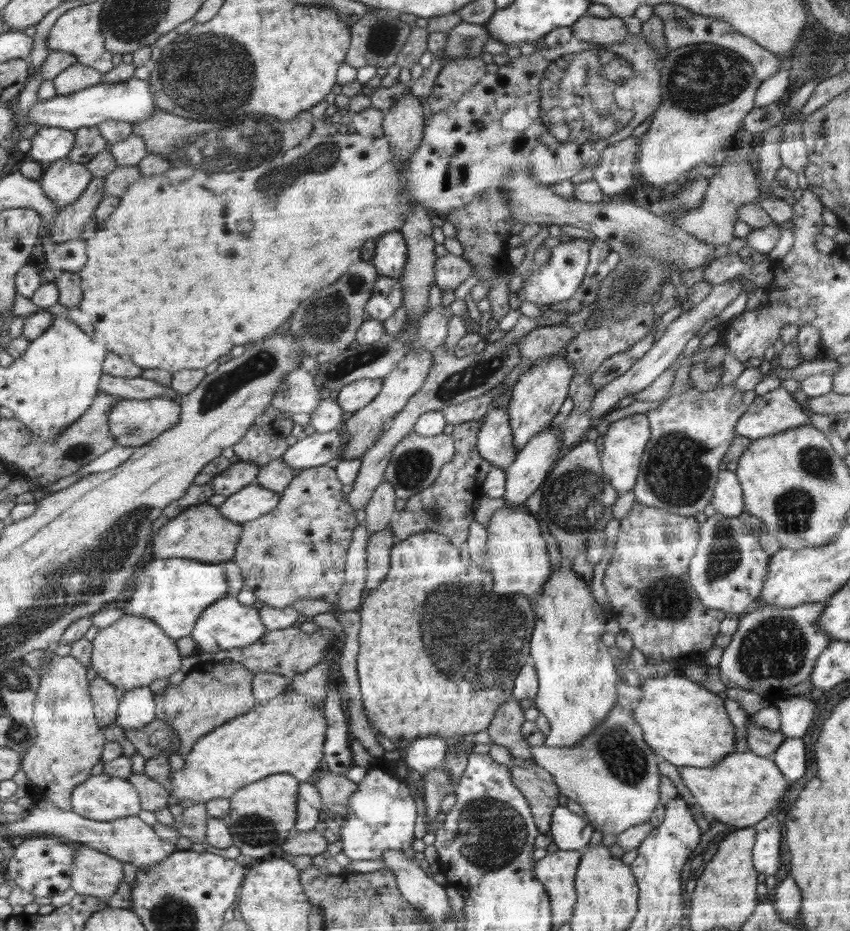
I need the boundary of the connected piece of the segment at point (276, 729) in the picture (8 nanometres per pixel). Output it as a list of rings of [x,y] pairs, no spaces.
[[[288,687],[281,695],[205,734],[187,755],[184,767],[170,772],[173,801],[192,800],[196,806],[213,798],[229,799],[238,790],[281,773],[293,775],[300,783],[307,782],[316,770],[316,762],[322,760],[322,748],[328,738],[322,709]]]

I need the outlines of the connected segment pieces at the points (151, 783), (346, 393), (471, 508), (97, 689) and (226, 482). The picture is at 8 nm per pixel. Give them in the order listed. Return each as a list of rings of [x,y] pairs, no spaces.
[[[132,773],[126,780],[139,793],[141,810],[155,812],[155,810],[164,809],[170,805],[170,793],[149,776]]]
[[[362,379],[346,385],[335,399],[340,409],[345,413],[356,413],[365,409],[370,402],[378,398],[383,386],[383,379]]]
[[[483,419],[468,421],[455,425],[450,436],[453,438],[455,453],[450,462],[447,462],[439,472],[438,478],[428,487],[407,499],[405,508],[397,512],[391,523],[394,533],[394,544],[406,541],[418,533],[438,533],[446,535],[453,546],[460,548],[468,541],[469,526],[476,520],[476,472],[480,464],[480,498],[482,484],[492,469],[493,463],[481,458],[477,449],[477,437],[481,432]]]
[[[96,674],[90,679],[90,690],[93,693],[94,710],[99,726],[114,724],[118,712],[118,696],[114,685]]]
[[[239,461],[230,465],[224,472],[211,480],[215,486],[215,494],[229,497],[231,494],[238,493],[245,486],[253,484],[259,473],[258,463]]]

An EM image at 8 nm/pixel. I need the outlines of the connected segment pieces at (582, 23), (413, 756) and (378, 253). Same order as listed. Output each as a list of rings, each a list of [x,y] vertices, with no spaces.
[[[586,14],[571,26],[576,40],[609,45],[621,43],[630,35],[630,30],[620,17],[600,18]]]
[[[436,736],[416,738],[405,749],[406,764],[423,777],[428,770],[434,770],[436,766],[445,764],[448,742]]]
[[[399,231],[387,232],[375,242],[373,266],[380,276],[400,279],[408,258],[408,246]]]

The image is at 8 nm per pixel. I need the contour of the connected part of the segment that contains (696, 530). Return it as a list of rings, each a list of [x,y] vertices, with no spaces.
[[[638,502],[620,522],[616,545],[603,579],[613,618],[619,622],[622,631],[631,634],[633,645],[646,656],[648,662],[661,659],[675,661],[687,652],[706,653],[713,648],[714,638],[721,631],[720,620],[724,618],[725,612],[707,607],[698,598],[689,577],[689,565],[701,540],[701,523],[695,517],[674,515],[667,510]]]

